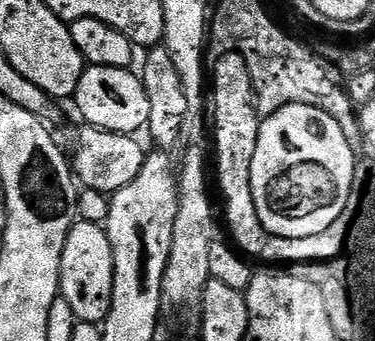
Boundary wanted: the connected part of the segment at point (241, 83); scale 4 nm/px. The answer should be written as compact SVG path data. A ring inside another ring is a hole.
M234 50L222 53L224 56L215 64L215 93L210 93L209 100L215 103L215 142L213 152L223 152L223 164L227 168L239 168L239 176L251 176L251 167L247 160L253 160L253 150L257 150L257 138L259 137L259 125L261 117L255 98L255 83L249 72L247 60L242 54Z

